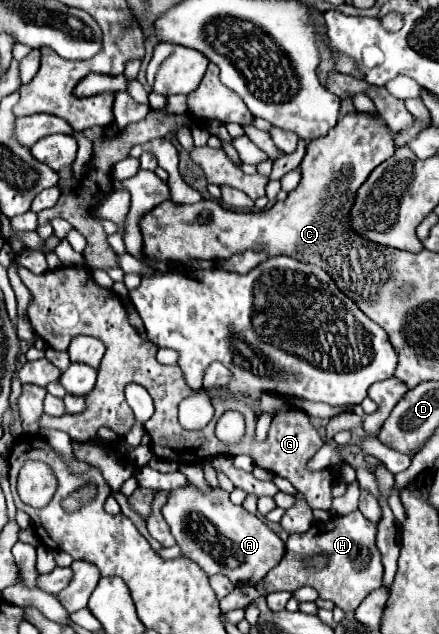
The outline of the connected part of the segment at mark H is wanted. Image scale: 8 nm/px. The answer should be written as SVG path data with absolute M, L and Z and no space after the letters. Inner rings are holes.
M356 510L346 516L332 516L328 522L314 522L306 534L294 534L286 540L286 554L282 562L272 568L262 586L236 588L226 598L220 600L220 610L228 612L234 608L244 608L250 602L268 596L270 592L294 592L302 586L312 586L322 600L334 602L348 616L358 608L358 604L376 588L382 586L382 568L380 552L376 552L376 524L368 524L364 516ZM318 558L324 558L326 564L318 566Z

